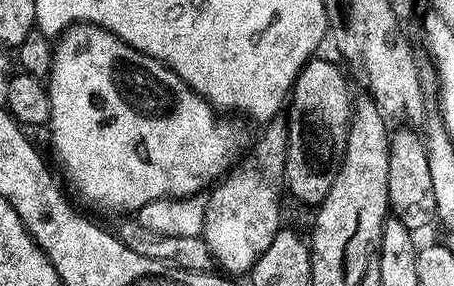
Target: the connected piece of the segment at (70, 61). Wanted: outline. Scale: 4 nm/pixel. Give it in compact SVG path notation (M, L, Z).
M80 22L72 24L56 41L53 49L53 65L50 66L47 77L47 87L51 98L51 114L47 125L49 140L53 143L53 152L57 155L58 162L65 167L70 182L77 184L77 192L83 199L90 200L93 204L102 204L105 208L122 208L125 214L136 213L138 208L156 200L193 198L201 194L201 191L204 193L210 186L216 185L230 171L231 166L238 163L237 155L245 144L244 130L233 120L217 121L218 113L213 105L208 104L198 92L191 91L166 64L161 64L155 58L135 50L110 29L100 28L94 24Z

